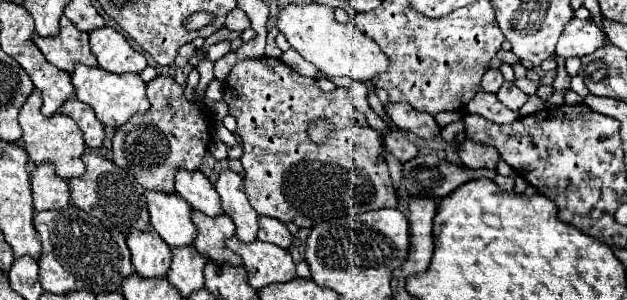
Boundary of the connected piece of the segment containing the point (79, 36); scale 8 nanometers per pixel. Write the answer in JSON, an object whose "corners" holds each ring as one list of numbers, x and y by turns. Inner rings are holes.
{"corners":[[61,16,61,32,57,36,41,38,35,34,33,42,51,64,69,74,73,74,75,64,97,66,97,58,89,50,89,34,79,32,65,16]]}

